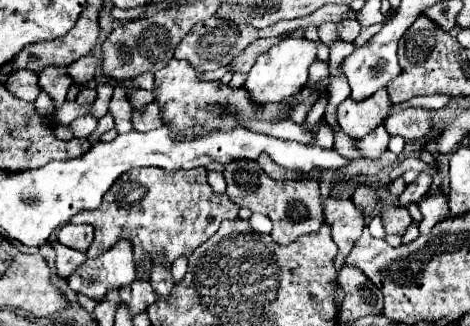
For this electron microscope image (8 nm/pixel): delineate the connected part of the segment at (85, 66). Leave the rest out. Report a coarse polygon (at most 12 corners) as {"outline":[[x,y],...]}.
{"outline":[[92,55],[80,57],[66,67],[74,83],[94,79],[96,59]]}

